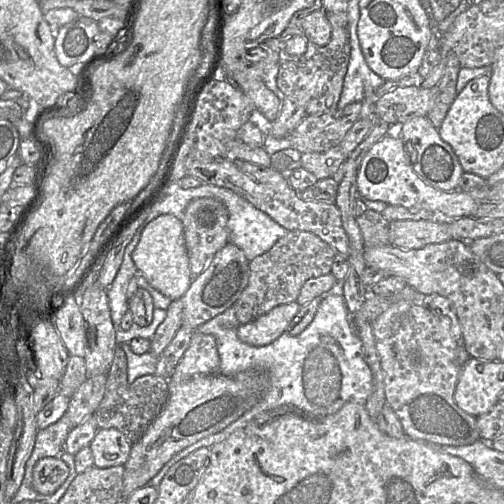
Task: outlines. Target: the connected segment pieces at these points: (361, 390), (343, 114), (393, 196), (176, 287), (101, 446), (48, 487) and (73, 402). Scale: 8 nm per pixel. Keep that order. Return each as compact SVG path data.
M338 289L322 297L312 322L296 336L285 331L268 345L252 346L238 338L239 326L235 307L231 306L198 326L194 331L214 336L220 359L218 372L222 375L233 376L248 370L265 372L269 380L265 396L223 430L202 438L175 454L150 480L148 485L158 487L168 470L177 461L201 447L209 448L226 439L262 412L284 404L292 404L311 416L325 417L336 413L347 402L366 403L372 390L372 373L364 359L362 344L354 329L352 317L346 308L343 295Z
M362 102L348 104L334 111L306 115L288 135L292 148L301 153L324 152L338 146L360 118Z
M401 124L390 125L388 135L375 143L364 157L357 174L358 196L388 205L432 211L438 218L473 217L479 203L462 191L445 192L424 182L413 170L401 138Z
M160 215L146 225L132 258L149 284L171 300L180 299L194 279L190 271L183 223L174 215Z
M115 428L98 429L90 443L94 466L108 468L123 465L129 458L132 443Z
M58 457L40 459L33 470L32 486L40 494L53 494L69 475L68 465Z
M107 374L87 378L70 397L66 415L73 427L94 414L105 393Z

